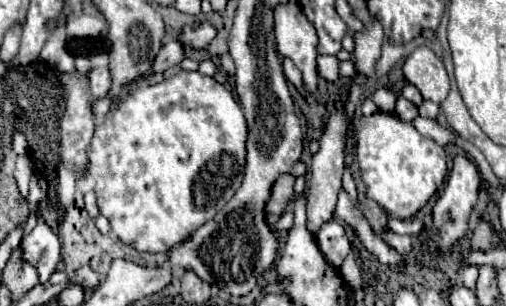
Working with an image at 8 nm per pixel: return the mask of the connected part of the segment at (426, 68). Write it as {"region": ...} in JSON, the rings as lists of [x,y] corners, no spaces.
{"region":[[[425,45],[417,47],[403,63],[405,79],[415,85],[423,99],[443,103],[449,93],[449,77],[443,61]]]}

